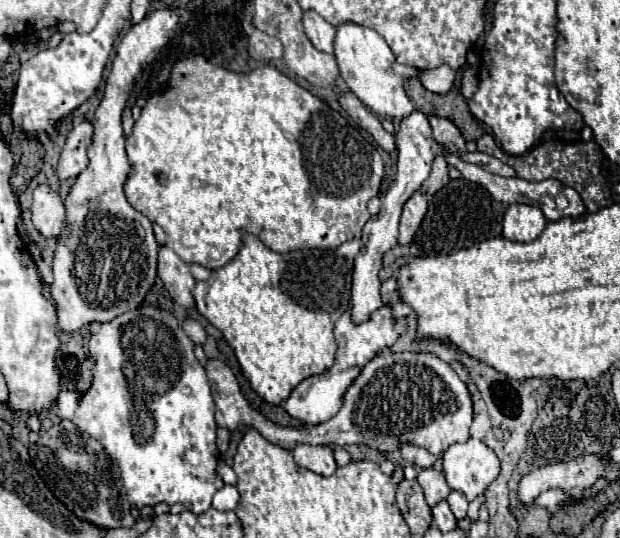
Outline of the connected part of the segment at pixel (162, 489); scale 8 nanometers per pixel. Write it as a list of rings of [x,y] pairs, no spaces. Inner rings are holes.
[[[142,306],[130,310],[110,322],[100,324],[100,330],[90,336],[90,356],[96,358],[92,368],[94,380],[82,396],[72,422],[92,438],[96,438],[124,474],[124,486],[132,506],[144,508],[158,502],[184,504],[186,510],[200,514],[210,508],[210,500],[224,484],[216,476],[218,448],[214,398],[204,366],[196,360],[192,340],[180,326],[180,320],[166,310]]]

